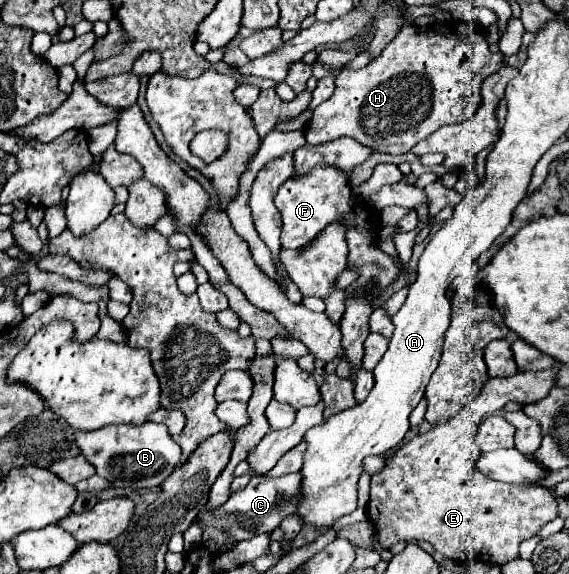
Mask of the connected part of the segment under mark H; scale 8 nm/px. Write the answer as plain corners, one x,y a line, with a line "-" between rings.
466,22
430,24
430,26
404,26
398,36
384,48
382,56
372,60
362,70
336,70
336,90
312,114
312,126
306,128
308,144
324,144
340,136
350,136
356,142
372,148
374,152
406,154
410,148
428,138
444,124
456,124
472,118
482,104
482,82
504,66
504,56
490,52
486,36
470,28

